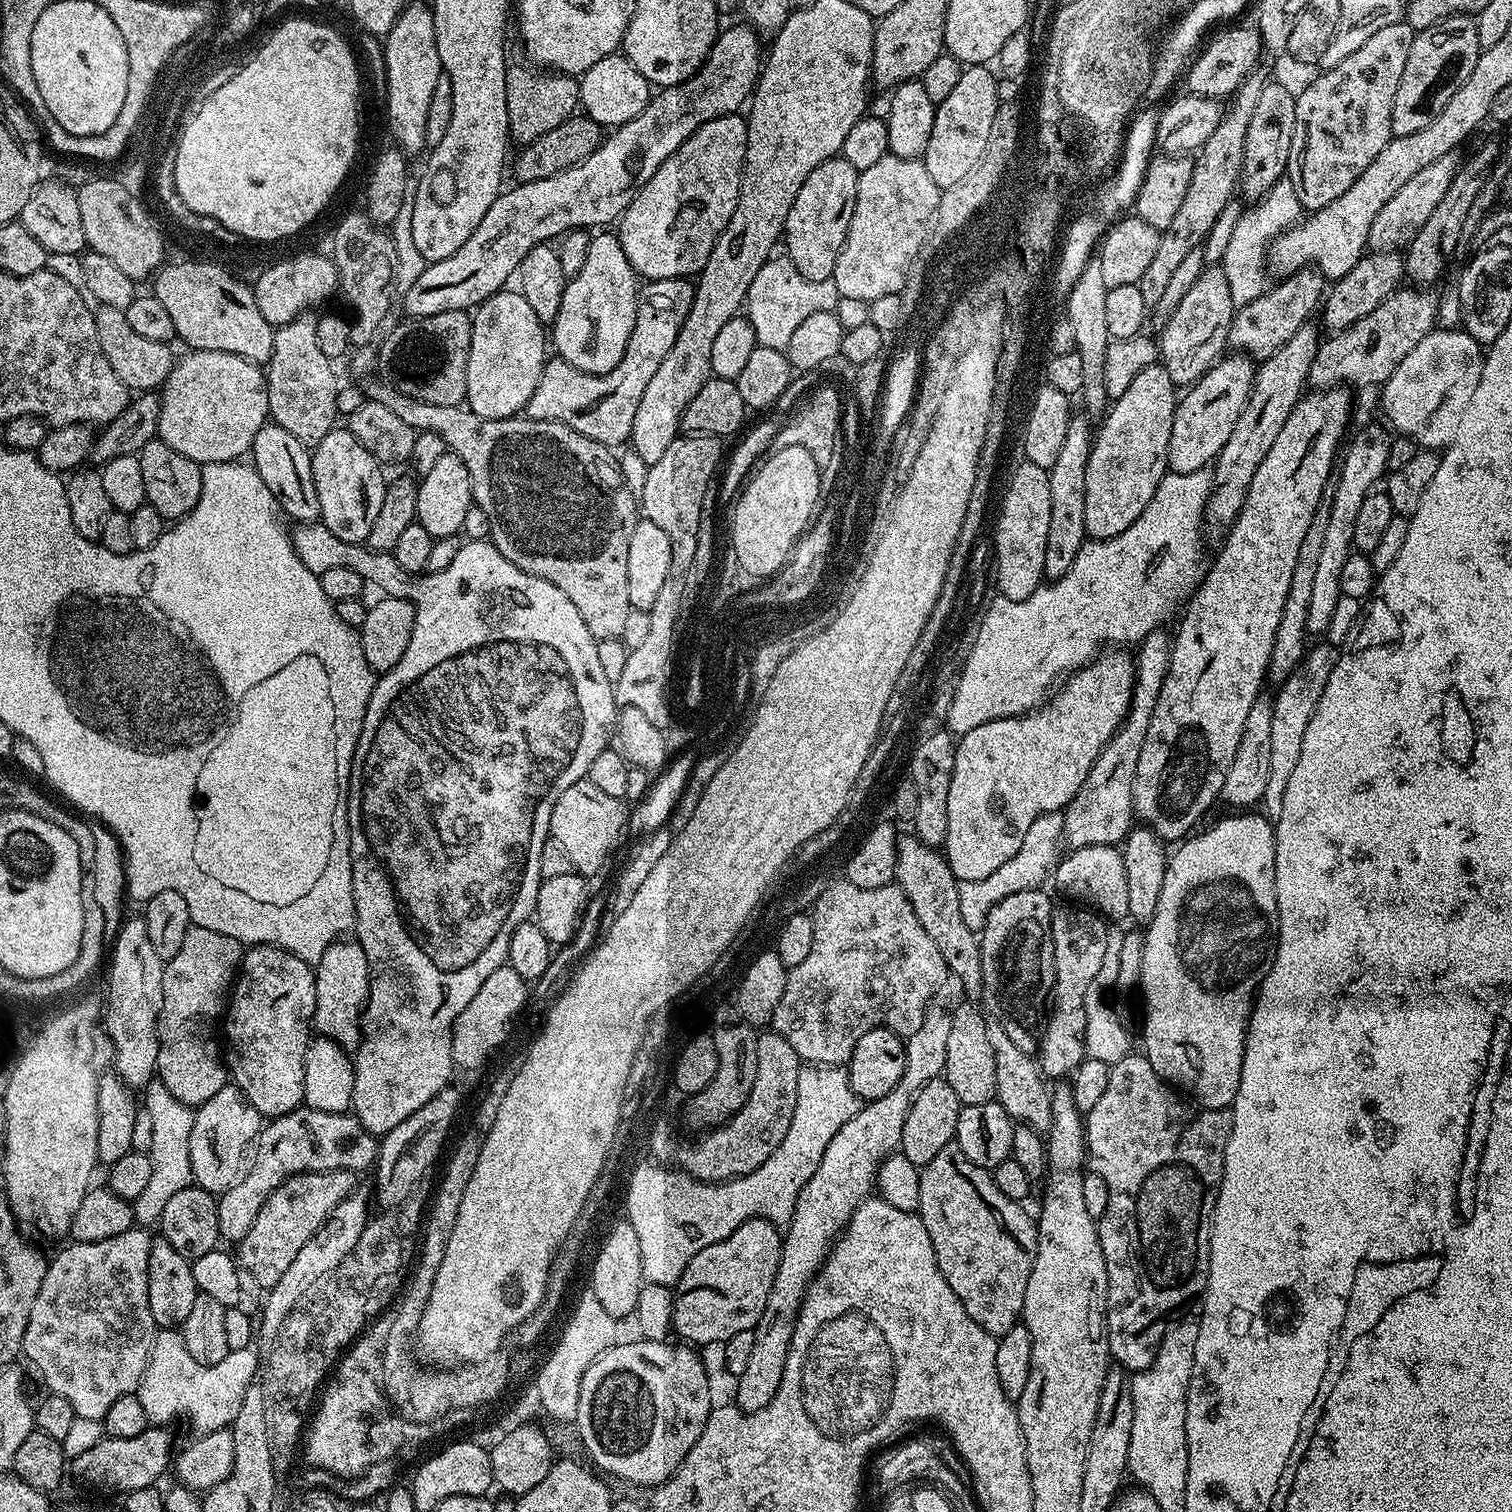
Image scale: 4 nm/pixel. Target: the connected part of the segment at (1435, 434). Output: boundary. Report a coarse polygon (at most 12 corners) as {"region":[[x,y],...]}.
{"region":[[1437,327],[1382,386],[1384,416],[1424,450],[1454,442],[1485,349]]}

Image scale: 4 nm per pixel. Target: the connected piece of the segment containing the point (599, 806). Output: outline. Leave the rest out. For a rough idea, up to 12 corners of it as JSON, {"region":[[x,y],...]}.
{"region":[[587,778],[558,794],[548,830],[593,878],[625,835],[625,801]]}

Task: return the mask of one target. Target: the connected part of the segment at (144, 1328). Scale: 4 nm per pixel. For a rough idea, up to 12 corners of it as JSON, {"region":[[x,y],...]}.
{"region":[[147,1227],[49,1259],[23,1359],[103,1421],[158,1331]]}

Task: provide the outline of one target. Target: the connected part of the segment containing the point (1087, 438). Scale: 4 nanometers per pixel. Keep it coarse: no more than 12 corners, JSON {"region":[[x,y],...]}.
{"region":[[1073,415],[1050,482],[1044,574],[1074,566],[1086,530],[1089,417]]}

